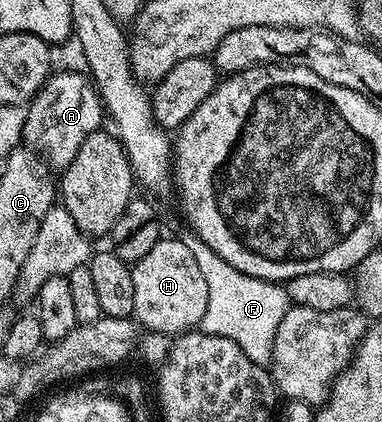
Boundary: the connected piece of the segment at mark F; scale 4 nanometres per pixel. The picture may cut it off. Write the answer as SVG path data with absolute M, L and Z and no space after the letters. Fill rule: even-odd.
M195 234L189 235L187 242L190 250L194 250L194 258L198 258L198 267L206 277L208 287L203 331L238 342L250 362L271 365L274 334L278 334L278 322L282 322L290 307L287 291L279 283L259 280L250 274L242 274L242 270L234 270L230 262L222 262L222 258L218 258L218 254L214 254L214 250L210 250L210 246L202 243Z

